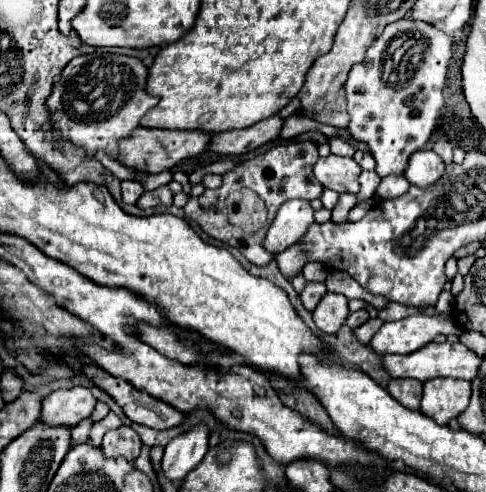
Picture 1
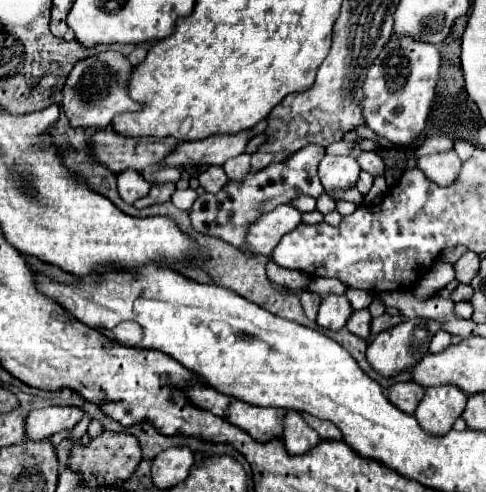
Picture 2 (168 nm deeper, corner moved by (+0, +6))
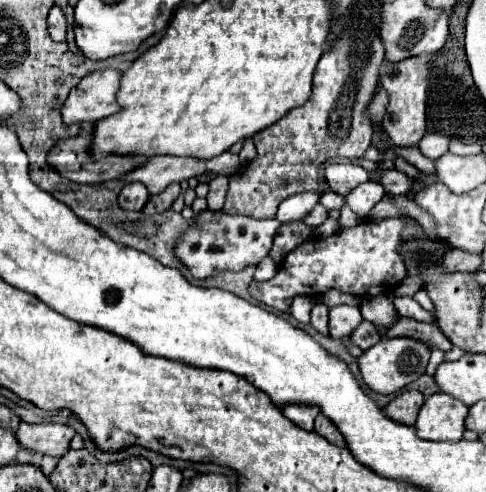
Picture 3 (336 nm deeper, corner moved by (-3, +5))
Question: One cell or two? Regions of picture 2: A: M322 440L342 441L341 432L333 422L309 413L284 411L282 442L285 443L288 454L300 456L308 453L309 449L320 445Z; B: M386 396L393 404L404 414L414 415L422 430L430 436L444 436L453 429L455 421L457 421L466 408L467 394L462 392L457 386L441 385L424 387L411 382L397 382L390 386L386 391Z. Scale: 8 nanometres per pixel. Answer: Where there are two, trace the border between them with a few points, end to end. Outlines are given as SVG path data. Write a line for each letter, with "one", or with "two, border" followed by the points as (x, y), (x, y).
A: two, border (302, 413), (301, 416), (304, 421), (322, 439)
B: two, border (424, 387), (423, 395), (416, 405), (414, 414)

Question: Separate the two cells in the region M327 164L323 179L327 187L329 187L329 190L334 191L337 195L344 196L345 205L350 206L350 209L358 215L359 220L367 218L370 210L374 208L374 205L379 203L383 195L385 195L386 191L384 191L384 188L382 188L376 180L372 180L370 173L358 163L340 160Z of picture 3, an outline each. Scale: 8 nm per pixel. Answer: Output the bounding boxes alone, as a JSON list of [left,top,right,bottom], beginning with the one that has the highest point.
[[323,160,371,196],[344,178,386,220]]

